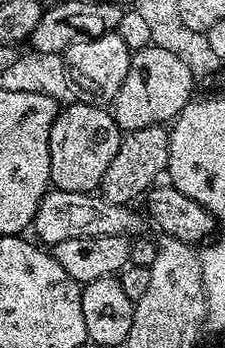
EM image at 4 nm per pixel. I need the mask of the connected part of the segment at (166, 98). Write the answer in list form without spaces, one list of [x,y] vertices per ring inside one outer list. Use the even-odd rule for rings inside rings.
[[[154,45],[132,51],[127,76],[111,103],[115,124],[122,132],[128,132],[172,123],[194,97],[193,85],[195,79],[191,68],[187,68],[187,64],[175,56],[175,52],[167,52],[167,48]]]

